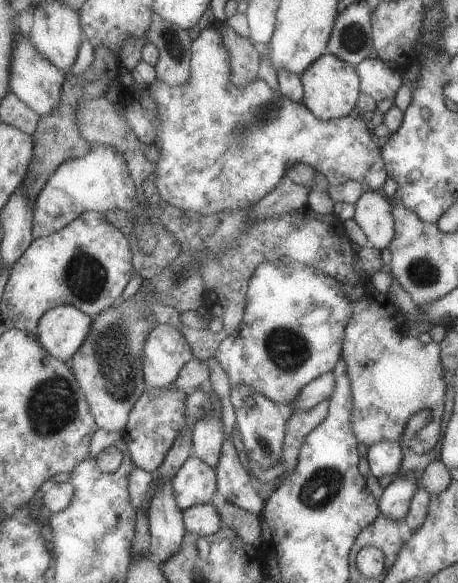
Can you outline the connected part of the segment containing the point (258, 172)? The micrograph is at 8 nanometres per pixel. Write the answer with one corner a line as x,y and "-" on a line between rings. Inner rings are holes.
214,23
204,29
201,36
192,44
193,63
191,71
191,81
183,87
175,87
163,83
159,79
154,85
149,86
157,105
159,105
159,131
155,137
155,144
161,149
161,159
155,163
157,171
155,171
154,179
159,189
162,199
171,203
174,207
179,207
184,211
194,211
203,213
203,215
219,214
221,211
236,211
239,207
250,207
256,205
259,200
266,197
278,183
285,178
286,171
294,166
295,163
309,165
319,177
323,177
327,181
328,186
337,186
347,181
355,181
359,183
365,190
380,191
385,181
388,179
384,167
382,155
373,143
371,127
365,120
360,120
357,116
345,115
337,119
329,119
329,121
321,121
311,115
311,111
305,104
295,103
288,97
285,97
278,88
271,88
265,81
258,78
249,83
245,89
237,87
235,83
231,83
231,53
223,41
220,23

